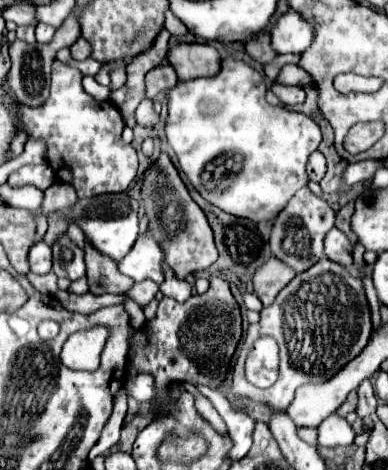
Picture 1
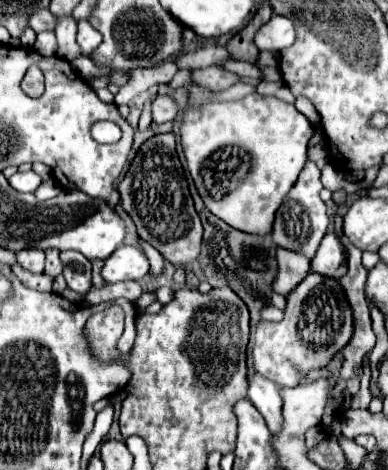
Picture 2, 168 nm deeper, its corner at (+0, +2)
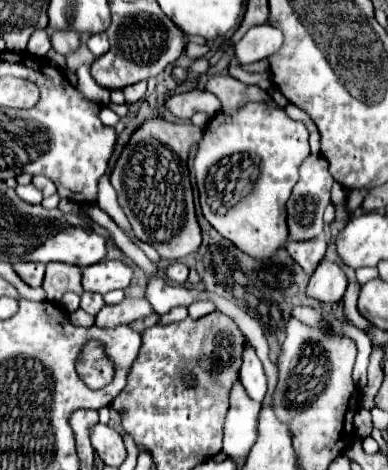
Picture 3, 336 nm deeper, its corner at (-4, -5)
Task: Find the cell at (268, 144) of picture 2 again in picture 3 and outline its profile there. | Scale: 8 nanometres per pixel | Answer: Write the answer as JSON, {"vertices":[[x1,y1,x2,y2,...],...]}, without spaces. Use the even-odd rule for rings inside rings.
{"vertices":[[252,102,240,108,236,114,220,112,208,122,194,158,196,184,204,218,216,228,216,232,220,232,220,236,236,244,236,248,244,250,248,256,258,260,274,256,288,242,286,202,294,184,298,182,298,168,308,154,310,148,306,126,290,120,282,108]]}

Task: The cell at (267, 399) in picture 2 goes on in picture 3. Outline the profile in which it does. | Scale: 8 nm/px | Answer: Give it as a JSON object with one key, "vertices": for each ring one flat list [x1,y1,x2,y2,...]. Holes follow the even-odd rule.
{"vertices":[[246,340,244,346,244,356,242,356,242,366,240,366,240,380,246,388,246,392,256,400,262,402,266,394,266,374,262,368,262,362,258,360,252,344]]}

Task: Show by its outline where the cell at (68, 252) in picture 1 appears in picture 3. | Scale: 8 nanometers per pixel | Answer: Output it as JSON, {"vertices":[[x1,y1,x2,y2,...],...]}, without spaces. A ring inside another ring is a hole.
{"vertices":[[84,292,82,294,82,302,80,302,80,308,86,310,88,314,96,316,100,312,100,308,104,306,104,298,100,294,92,294,92,292]]}

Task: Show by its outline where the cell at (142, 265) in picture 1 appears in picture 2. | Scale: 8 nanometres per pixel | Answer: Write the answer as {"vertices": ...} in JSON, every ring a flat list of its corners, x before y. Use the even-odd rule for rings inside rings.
{"vertices":[[122,245,104,261,102,277,106,281,126,281,126,279,142,279,150,269,150,261,138,245]]}

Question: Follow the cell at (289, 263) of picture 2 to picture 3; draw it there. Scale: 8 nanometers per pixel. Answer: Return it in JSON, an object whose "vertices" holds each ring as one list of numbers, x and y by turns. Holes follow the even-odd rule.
{"vertices":[[316,238,316,240,304,240,304,242,288,242,286,250,290,252,290,256,306,270,306,272,314,272,316,266,320,264,320,260,324,258,326,252,326,242]]}

